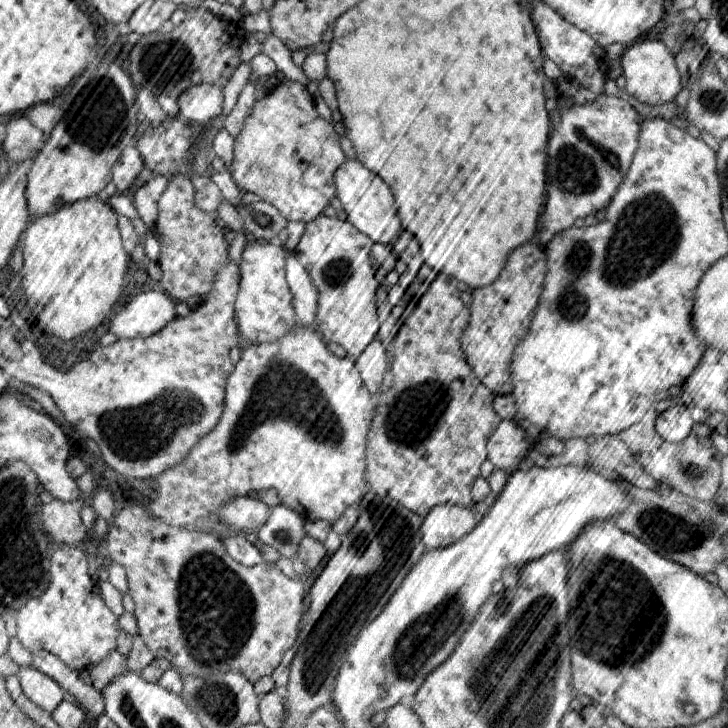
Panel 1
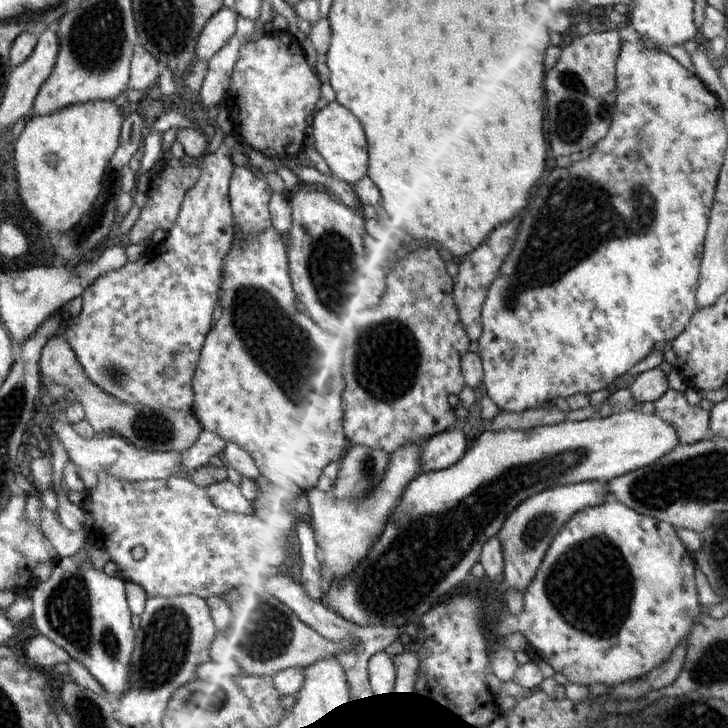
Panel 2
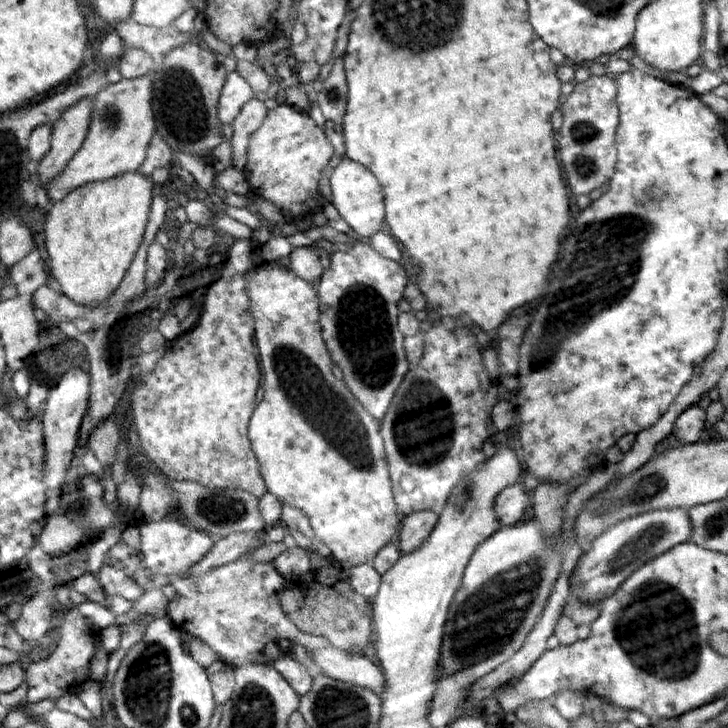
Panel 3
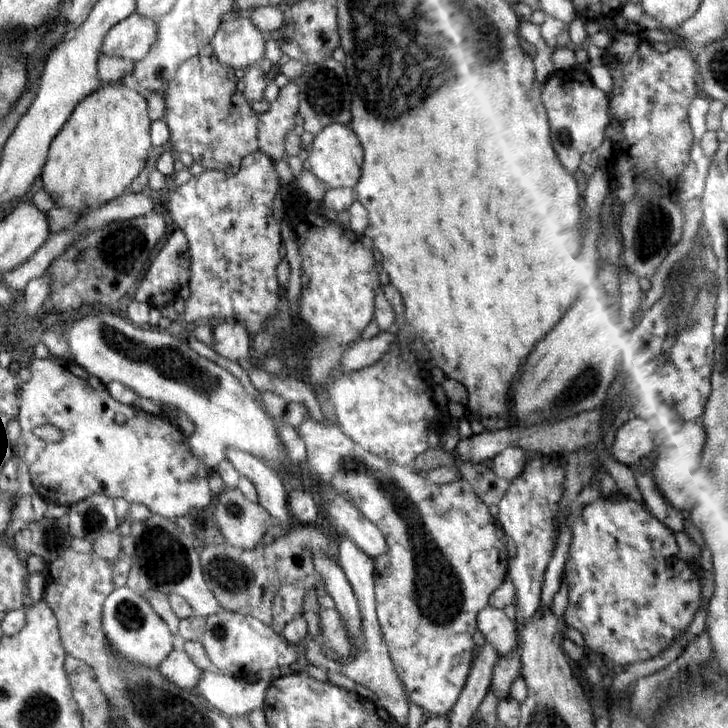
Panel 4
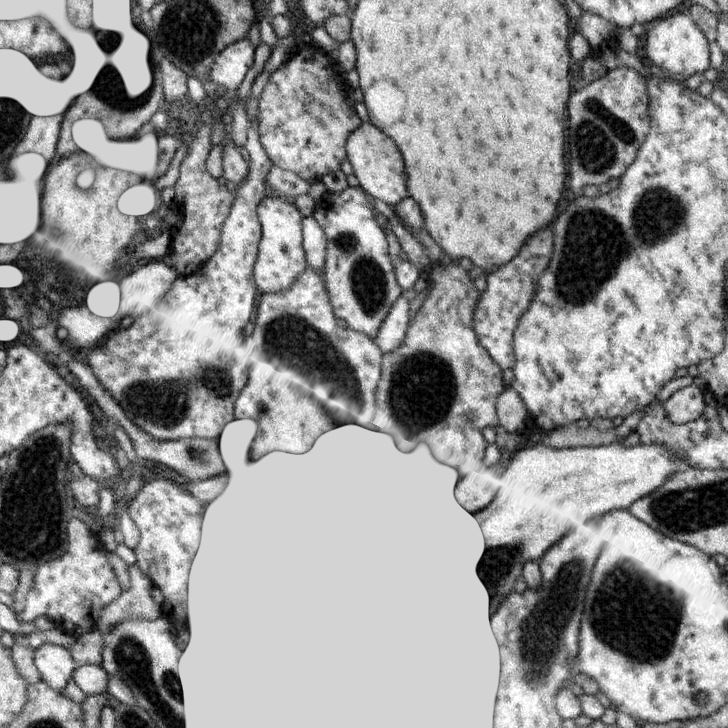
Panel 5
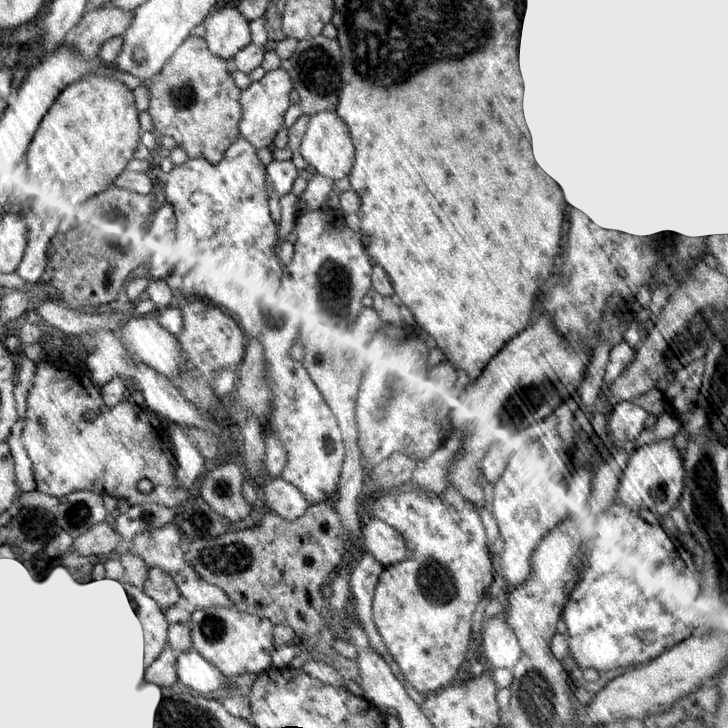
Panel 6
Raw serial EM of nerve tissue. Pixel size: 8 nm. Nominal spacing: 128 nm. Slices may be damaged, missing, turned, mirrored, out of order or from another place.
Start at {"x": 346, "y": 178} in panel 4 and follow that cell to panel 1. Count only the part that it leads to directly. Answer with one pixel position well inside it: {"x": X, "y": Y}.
{"x": 369, "y": 204}

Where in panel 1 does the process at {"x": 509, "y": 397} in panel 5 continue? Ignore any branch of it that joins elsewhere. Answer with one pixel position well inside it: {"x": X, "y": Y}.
{"x": 507, "y": 442}

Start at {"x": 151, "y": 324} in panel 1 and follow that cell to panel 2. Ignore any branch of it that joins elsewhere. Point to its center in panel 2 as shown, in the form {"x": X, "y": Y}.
{"x": 27, "y": 299}

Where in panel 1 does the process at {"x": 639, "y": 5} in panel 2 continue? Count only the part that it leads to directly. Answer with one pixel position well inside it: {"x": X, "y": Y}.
{"x": 651, "y": 74}

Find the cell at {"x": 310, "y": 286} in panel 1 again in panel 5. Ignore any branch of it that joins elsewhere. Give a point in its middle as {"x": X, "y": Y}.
{"x": 315, "y": 239}

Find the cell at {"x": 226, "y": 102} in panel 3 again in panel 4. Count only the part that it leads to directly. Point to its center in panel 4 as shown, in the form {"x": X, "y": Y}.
{"x": 237, "y": 45}

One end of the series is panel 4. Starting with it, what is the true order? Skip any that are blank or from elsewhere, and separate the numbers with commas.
4, 6, 3, 2, 5, 1

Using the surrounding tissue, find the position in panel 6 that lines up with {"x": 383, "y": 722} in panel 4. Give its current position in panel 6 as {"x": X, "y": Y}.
{"x": 375, "y": 710}

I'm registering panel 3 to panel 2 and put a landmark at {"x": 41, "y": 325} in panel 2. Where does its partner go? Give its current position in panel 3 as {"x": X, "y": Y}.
{"x": 89, "y": 422}

